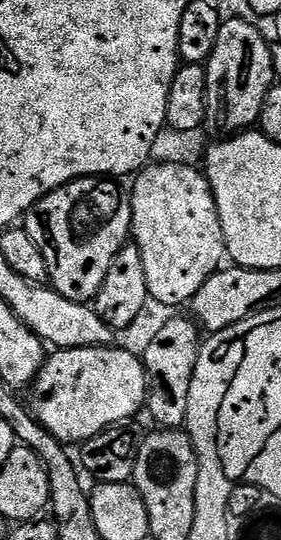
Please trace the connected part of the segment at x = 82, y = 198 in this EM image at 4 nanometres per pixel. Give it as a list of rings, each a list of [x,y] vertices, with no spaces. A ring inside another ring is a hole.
[[[79,177],[47,193],[22,218],[22,228],[38,243],[38,251],[46,259],[51,288],[66,299],[95,302],[114,255],[129,244],[132,203],[116,185],[106,177]]]

